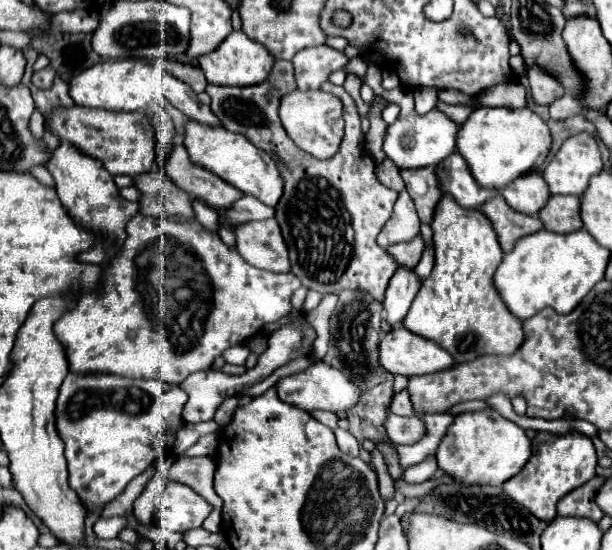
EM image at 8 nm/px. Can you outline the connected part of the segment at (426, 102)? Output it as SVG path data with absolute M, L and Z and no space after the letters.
M418 87L418 89L414 89L414 99L416 99L416 113L424 115L436 107L438 91L430 89L430 87Z

